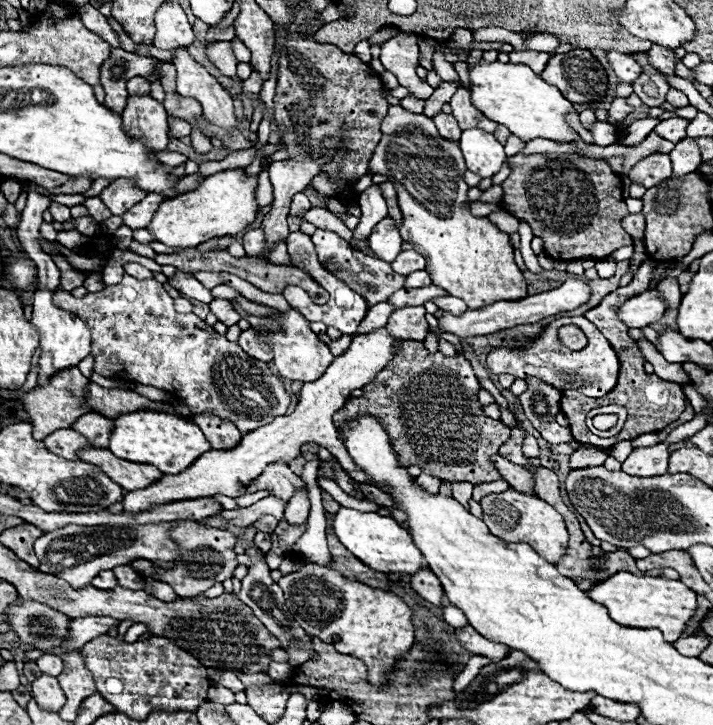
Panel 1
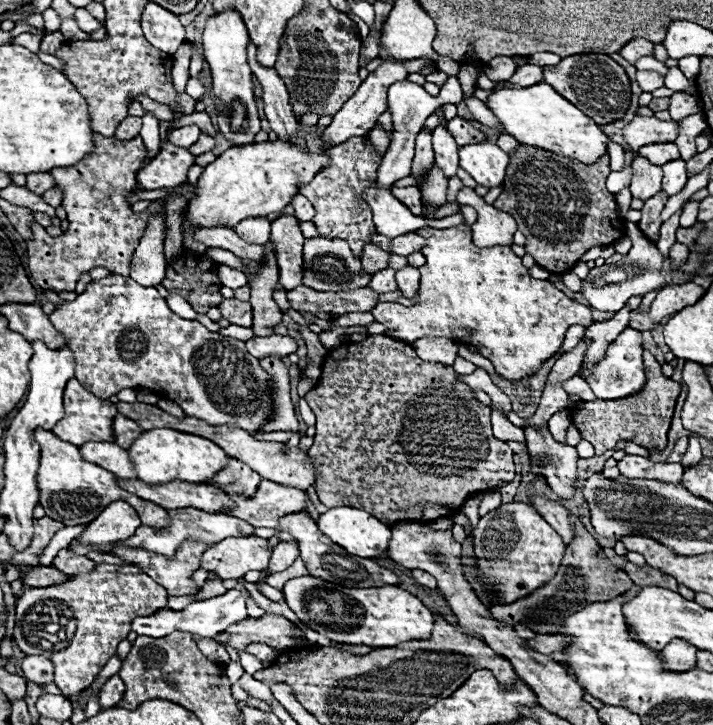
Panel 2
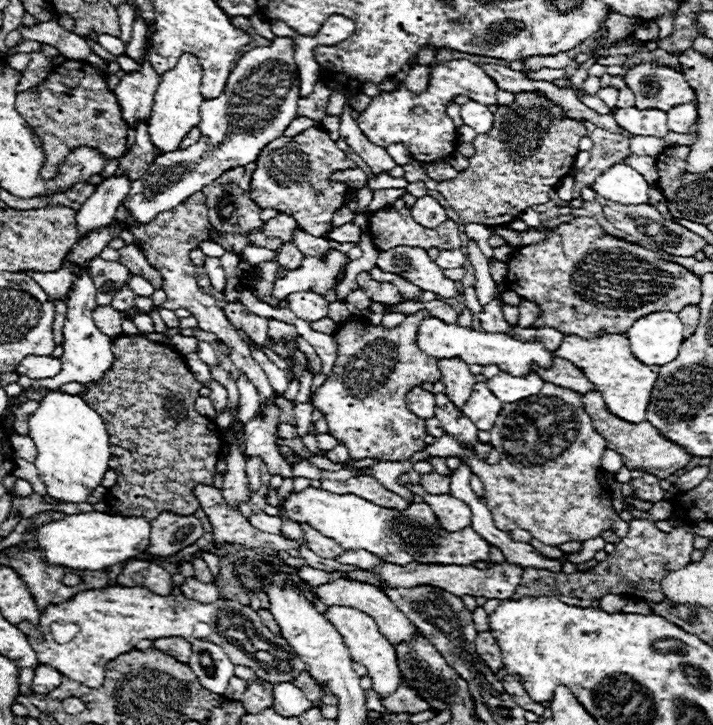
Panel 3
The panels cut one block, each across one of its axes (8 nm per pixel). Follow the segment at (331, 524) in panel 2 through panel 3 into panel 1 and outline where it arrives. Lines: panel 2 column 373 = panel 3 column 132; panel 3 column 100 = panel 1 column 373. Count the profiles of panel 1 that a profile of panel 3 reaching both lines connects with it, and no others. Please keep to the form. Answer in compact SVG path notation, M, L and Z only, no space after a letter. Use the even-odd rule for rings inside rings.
M340 508L334 516L332 528L338 540L366 566L376 572L406 572L414 574L424 568L422 554L412 542L412 536L398 526L398 522L390 516L380 516L376 512L358 512L352 508Z

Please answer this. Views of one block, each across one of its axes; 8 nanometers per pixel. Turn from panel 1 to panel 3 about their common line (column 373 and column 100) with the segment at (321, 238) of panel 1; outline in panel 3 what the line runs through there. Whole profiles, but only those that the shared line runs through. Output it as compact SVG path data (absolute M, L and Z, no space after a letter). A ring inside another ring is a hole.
M100 256L90 260L90 272L94 276L94 286L98 288L98 306L110 306L114 294L130 280L130 272L124 264L102 260Z

